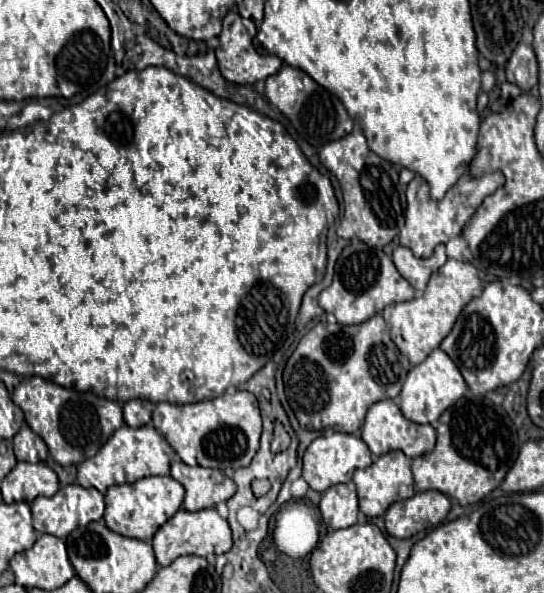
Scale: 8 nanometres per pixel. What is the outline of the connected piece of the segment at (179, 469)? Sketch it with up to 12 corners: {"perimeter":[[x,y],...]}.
{"perimeter":[[172,462],[184,508],[214,508],[236,492],[222,470]]}

